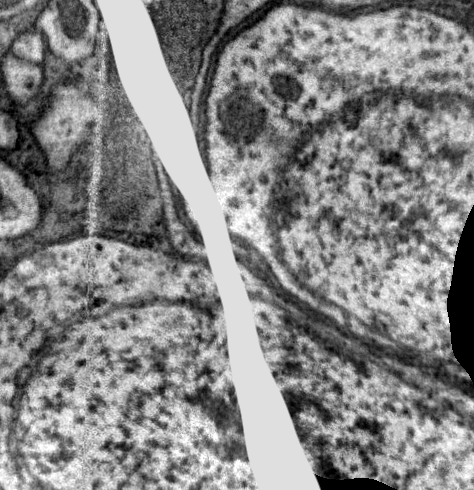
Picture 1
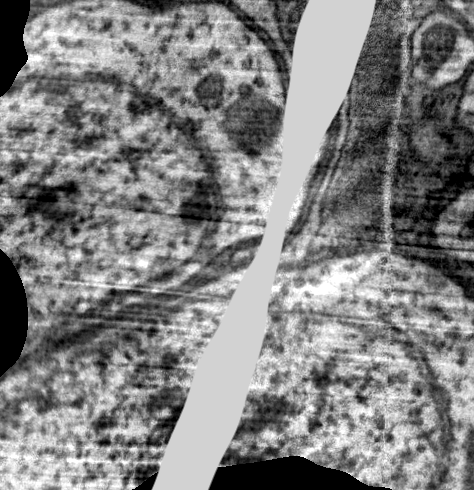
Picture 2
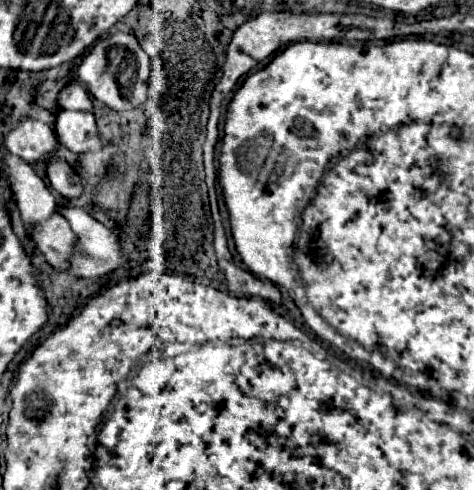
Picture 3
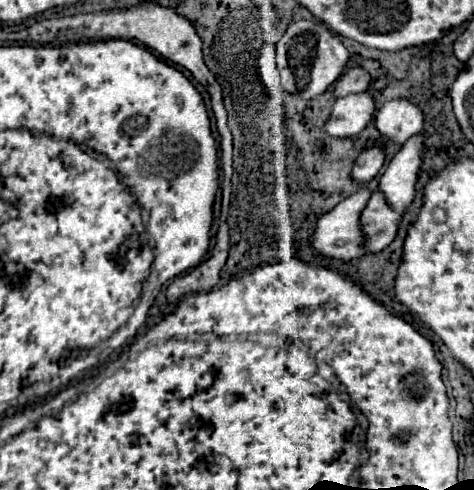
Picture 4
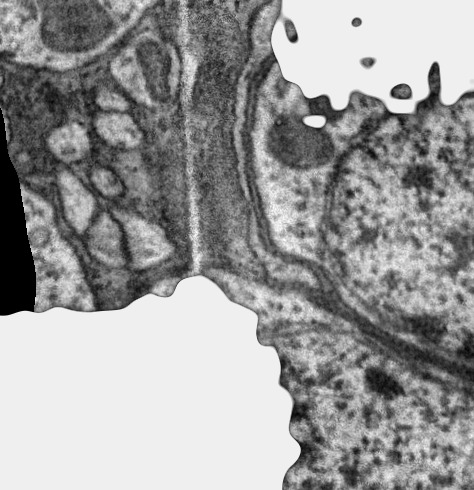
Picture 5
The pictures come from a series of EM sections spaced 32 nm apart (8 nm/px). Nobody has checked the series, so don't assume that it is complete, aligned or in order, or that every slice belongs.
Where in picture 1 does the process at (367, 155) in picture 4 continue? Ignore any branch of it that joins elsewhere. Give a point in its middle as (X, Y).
(0, 127)

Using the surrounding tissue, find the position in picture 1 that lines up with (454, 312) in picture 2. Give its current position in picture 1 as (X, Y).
(25, 290)

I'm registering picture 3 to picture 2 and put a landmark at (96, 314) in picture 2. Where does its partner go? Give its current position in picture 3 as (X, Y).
(396, 366)

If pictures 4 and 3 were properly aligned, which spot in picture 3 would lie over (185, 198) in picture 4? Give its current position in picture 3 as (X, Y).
(253, 203)

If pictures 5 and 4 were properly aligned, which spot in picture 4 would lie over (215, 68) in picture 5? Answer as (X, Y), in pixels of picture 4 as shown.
(241, 70)

